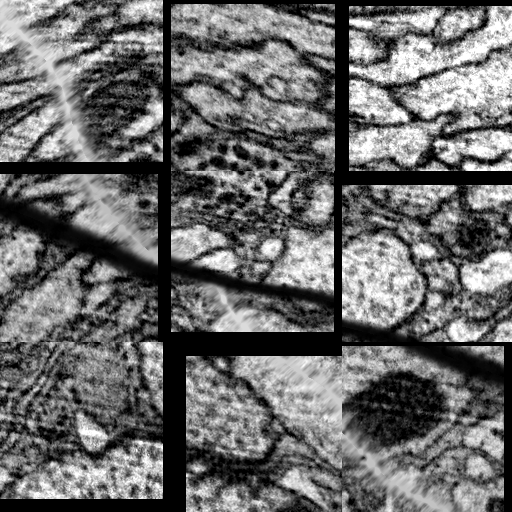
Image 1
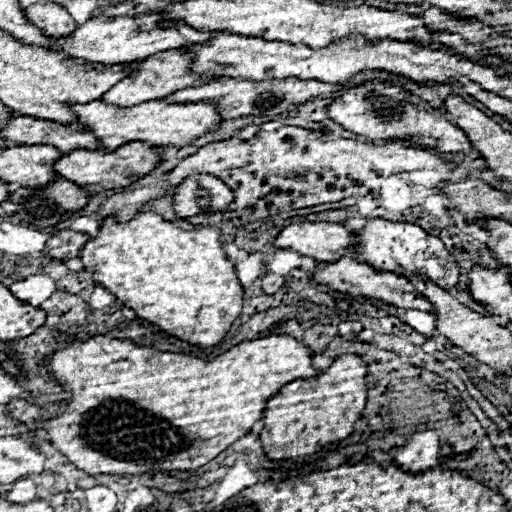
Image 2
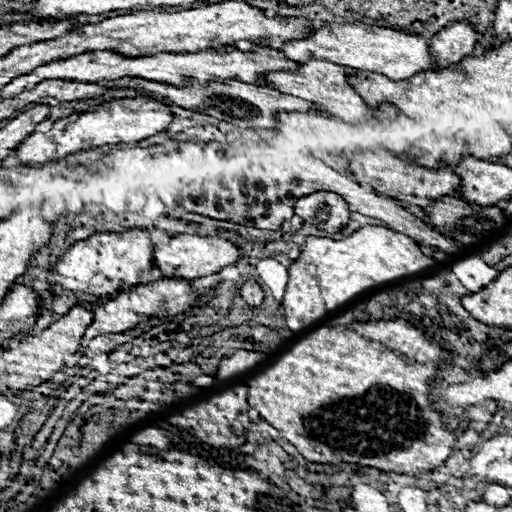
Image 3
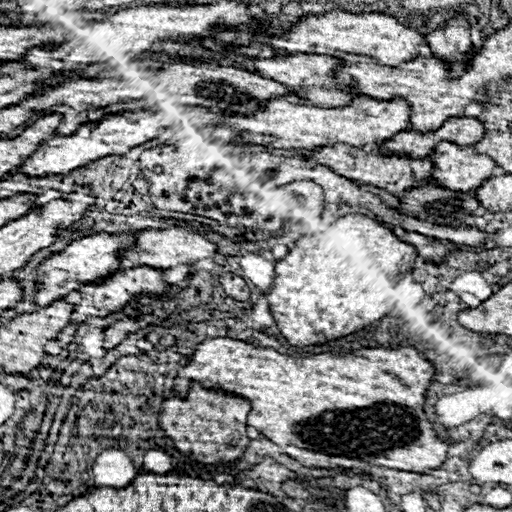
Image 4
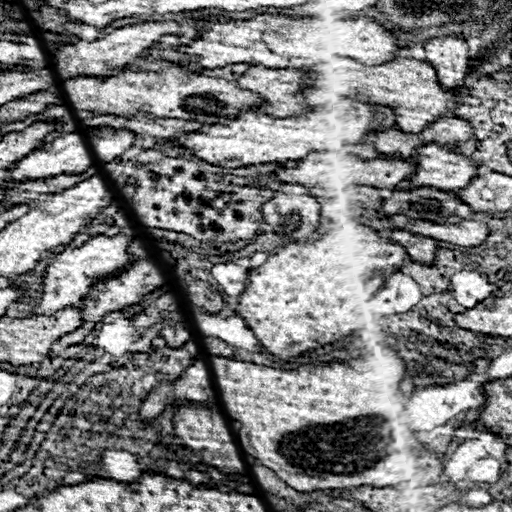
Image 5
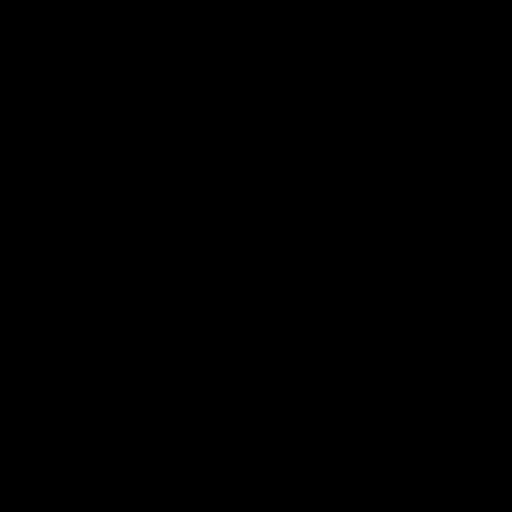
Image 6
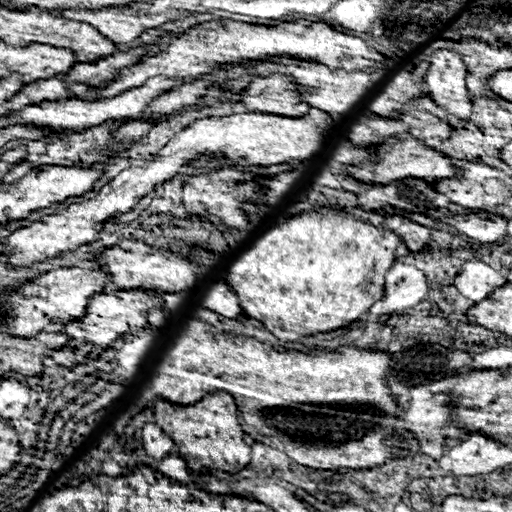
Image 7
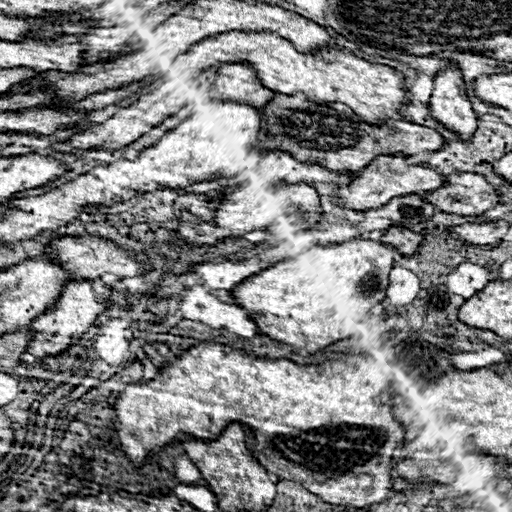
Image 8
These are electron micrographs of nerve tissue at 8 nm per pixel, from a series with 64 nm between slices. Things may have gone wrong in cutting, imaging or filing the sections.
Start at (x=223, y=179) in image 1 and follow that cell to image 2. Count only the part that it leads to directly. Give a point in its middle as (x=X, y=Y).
(x=272, y=169)

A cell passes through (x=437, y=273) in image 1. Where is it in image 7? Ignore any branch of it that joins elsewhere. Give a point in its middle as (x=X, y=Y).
(x=415, y=238)

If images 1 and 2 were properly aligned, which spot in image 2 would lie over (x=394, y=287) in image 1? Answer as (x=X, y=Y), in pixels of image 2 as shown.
(x=109, y=256)

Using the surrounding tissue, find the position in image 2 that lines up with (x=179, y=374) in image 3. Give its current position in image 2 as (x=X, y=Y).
(x=353, y=353)

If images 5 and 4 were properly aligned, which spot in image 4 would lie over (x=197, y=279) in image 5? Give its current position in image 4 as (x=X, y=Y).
(x=223, y=268)

